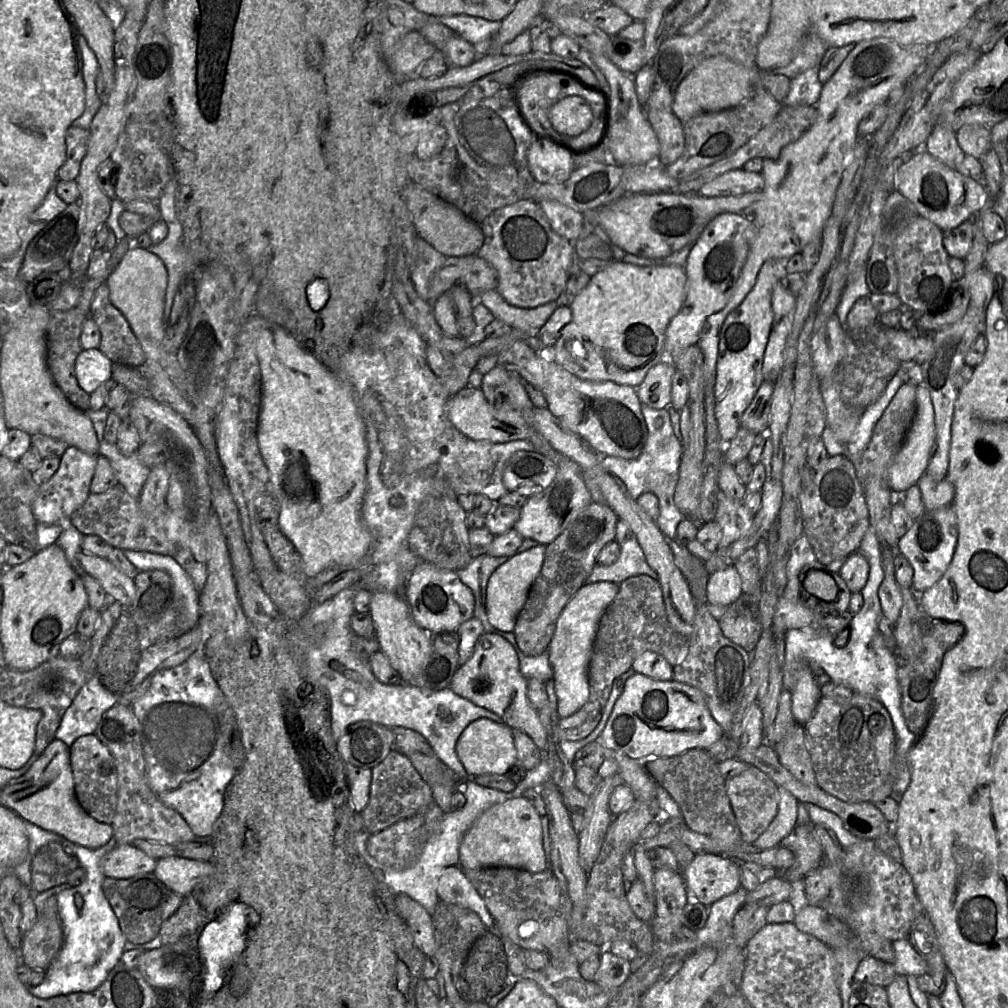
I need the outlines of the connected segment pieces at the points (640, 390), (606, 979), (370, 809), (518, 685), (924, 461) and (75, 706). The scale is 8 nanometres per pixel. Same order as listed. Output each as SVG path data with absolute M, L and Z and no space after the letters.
M663 359L652 367L636 388L641 403L654 409L669 408L671 382L675 372L676 368L669 359Z
M604 949L599 958L600 966L594 982L605 989L622 986L631 975L630 961L616 956L608 949Z
M392 750L383 762L372 769L369 802L360 813L364 829L370 835L376 834L401 820L423 812L433 802L430 786L421 778L408 757Z
M484 633L471 658L458 667L449 688L457 695L497 714L505 725L525 732L536 746L547 754L546 728L540 720L539 712L528 700L528 679L520 672L518 655L508 640L497 634Z
M923 385L916 386L916 413L905 442L894 457L886 472L886 481L891 491L903 495L909 488L917 485L926 473L936 440L935 413L929 390Z
M92 675L65 711L55 738L61 740L70 748L77 738L94 734L103 714L117 703L118 696L104 687L97 675Z

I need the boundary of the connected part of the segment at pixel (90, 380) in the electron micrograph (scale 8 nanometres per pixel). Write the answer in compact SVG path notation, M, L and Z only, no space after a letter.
M100 349L82 350L76 358L75 375L79 386L88 394L112 380L112 361Z

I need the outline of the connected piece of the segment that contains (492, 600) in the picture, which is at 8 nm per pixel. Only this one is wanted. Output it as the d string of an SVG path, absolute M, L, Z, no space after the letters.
M538 545L522 554L510 557L490 577L487 590L487 613L489 622L503 632L513 632L517 617L522 610L529 590L539 574L545 557L545 546Z

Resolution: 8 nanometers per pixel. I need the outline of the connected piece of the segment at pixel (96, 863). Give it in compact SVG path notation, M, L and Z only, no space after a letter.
M114 838L106 845L97 849L77 845L75 856L79 860L80 866L85 869L85 879L79 885L74 887L65 883L39 894L32 895L37 914L42 910L44 902L48 898L53 895L57 896L58 914L63 927L64 944L57 958L51 963L47 970L45 970L46 976L44 980L39 985L28 987L31 994L46 999L58 995L67 996L73 992L94 991L106 980L109 972L115 965L120 962L121 956L125 951L125 943L128 940L122 933L118 919L102 891L103 881L107 878L102 870L102 862L104 856L115 845L117 845L117 843Z

